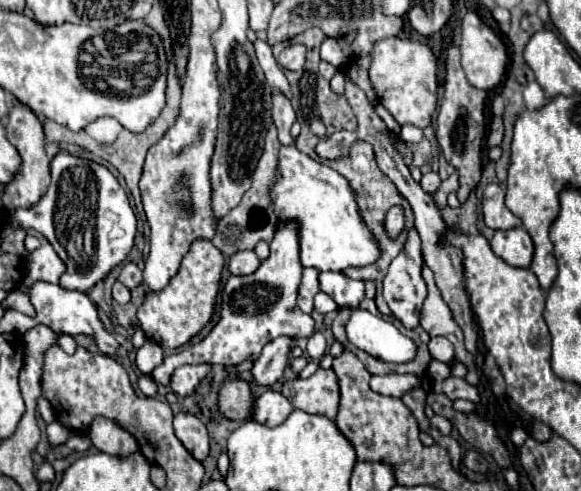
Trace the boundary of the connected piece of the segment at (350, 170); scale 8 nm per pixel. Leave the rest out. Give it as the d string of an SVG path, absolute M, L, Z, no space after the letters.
M357 140L349 154L345 158L335 158L335 160L323 160L323 164L331 166L333 170L339 170L339 174L343 174L349 182L351 182L351 188L355 190L355 198L359 202L359 208L363 210L363 220L367 222L367 226L371 226L371 232L375 234L375 240L379 242L379 246L383 246L383 258L379 258L379 262L375 262L373 266L365 266L365 268L347 268L343 270L343 274L347 278L353 278L353 280L371 280L375 282L377 286L377 294L375 294L375 302L377 302L377 308L381 314L391 314L389 306L385 304L383 300L383 294L381 294L381 280L385 278L387 274L387 268L391 264L391 260L401 252L403 248L403 242L405 242L405 234L399 234L397 238L391 238L387 232L385 232L385 216L387 216L387 210L391 206L402 206L405 215L406 231L409 228L414 228L414 214L411 214L411 208L407 206L407 200L399 194L399 190L395 188L395 184L377 168L377 162L375 162L375 154L373 154L373 146L365 140Z

